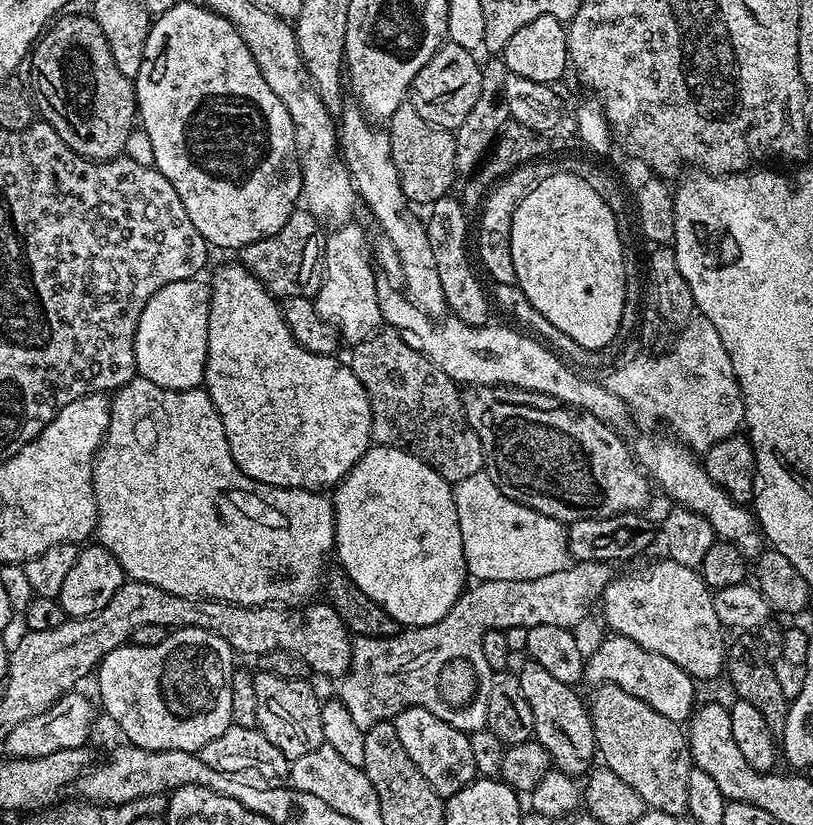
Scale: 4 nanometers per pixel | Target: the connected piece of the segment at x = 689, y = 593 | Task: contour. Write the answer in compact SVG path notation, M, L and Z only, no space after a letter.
M662 558L646 565L645 568L636 568L625 576L617 575L599 597L598 608L604 611L604 620L612 627L609 629L615 635L630 638L638 642L638 646L654 654L662 654L662 658L670 658L670 662L686 670L686 674L696 680L712 680L725 671L726 629L718 622L718 614L714 614L712 592L696 568Z

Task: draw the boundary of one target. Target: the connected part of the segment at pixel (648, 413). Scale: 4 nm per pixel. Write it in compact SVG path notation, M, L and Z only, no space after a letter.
M693 315L689 324L679 329L679 336L674 350L661 356L644 354L628 360L625 364L617 363L611 369L606 386L622 402L628 405L633 413L645 416L648 420L661 420L673 428L675 439L697 454L703 454L720 442L722 438L737 435L744 422L744 399L738 386L738 378L734 374L734 366L730 362L730 354L726 354L726 346L722 346L722 338L718 338L718 330L714 330L714 322L706 317Z

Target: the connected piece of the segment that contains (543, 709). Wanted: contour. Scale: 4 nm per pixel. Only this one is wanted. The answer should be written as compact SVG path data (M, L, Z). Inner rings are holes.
M525 659L523 663L518 668L518 675L522 694L526 694L526 702L530 702L530 710L534 714L534 738L548 752L555 771L577 778L583 777L593 767L598 756L592 714L585 697L583 700L573 685L558 682L558 678L538 666L538 662Z

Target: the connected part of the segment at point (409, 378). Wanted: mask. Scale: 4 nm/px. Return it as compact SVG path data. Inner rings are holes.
M377 330L351 349L352 372L362 382L372 411L372 440L381 448L408 450L426 466L433 468L442 479L455 482L470 478L484 468L484 451L478 434L470 426L464 409L464 397L455 380L452 380L430 358L410 350L395 330Z

